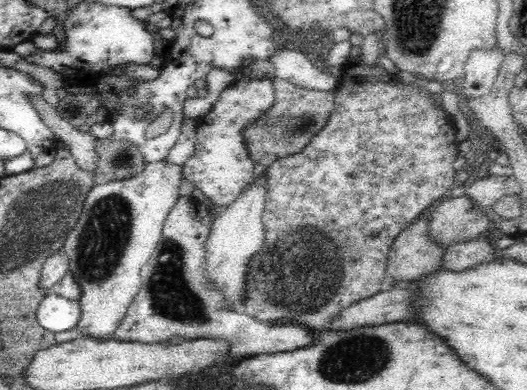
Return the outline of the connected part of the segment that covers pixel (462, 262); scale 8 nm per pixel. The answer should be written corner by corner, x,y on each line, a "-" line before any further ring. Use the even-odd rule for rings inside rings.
485,236
463,243
452,244
443,252
441,268
455,273
475,268
480,264
493,261
494,249

